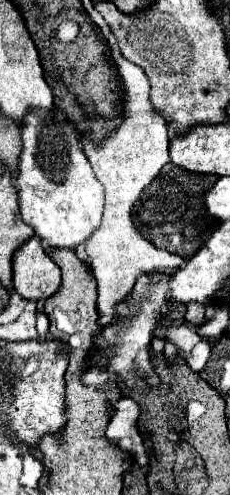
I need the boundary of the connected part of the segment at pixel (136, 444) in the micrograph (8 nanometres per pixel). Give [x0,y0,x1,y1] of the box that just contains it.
[105,395,149,465]

